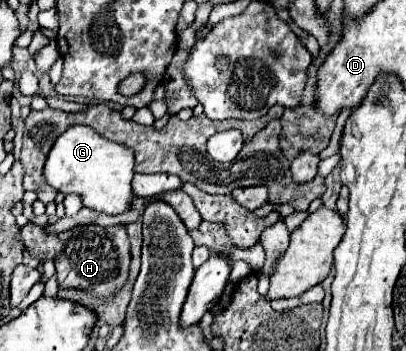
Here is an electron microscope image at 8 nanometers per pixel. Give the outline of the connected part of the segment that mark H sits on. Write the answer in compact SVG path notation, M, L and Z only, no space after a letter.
M27 223L19 229L19 241L39 263L45 263L47 259L55 263L57 283L63 289L83 289L99 299L109 299L119 293L127 281L131 253L125 225L79 225L63 235L47 235L43 227Z

